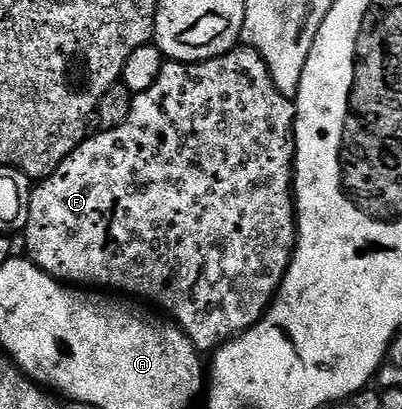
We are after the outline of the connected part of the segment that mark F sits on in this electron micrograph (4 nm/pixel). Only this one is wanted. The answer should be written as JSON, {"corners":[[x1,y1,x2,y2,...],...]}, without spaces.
{"corners":[[235,47,223,57,214,57,210,61,187,63,167,60,156,83,148,87,148,91,133,94,130,114,128,119,124,119,124,123,120,123,120,127,95,132,95,137,94,134,87,136,76,147,76,151,72,151,72,155,65,157,60,167,52,171,52,175,41,178,31,188,28,223,24,230,25,256,57,281,73,283,78,287,101,287,134,299,147,297,148,300,155,301,159,310,167,309,162,311,168,314,169,320,178,328,185,331,199,354,213,354,221,345,225,345,233,337,239,337,261,321,282,285,290,260,294,258,294,247,298,243,293,190,295,116,295,102,276,91,276,83,272,83,272,75,255,49]]}

